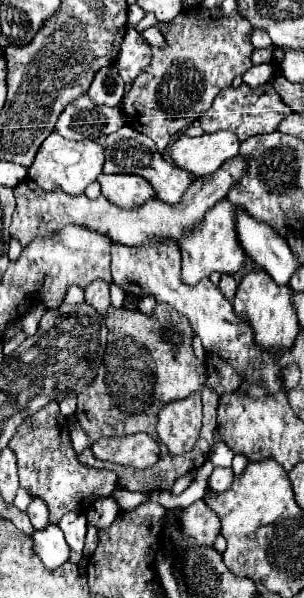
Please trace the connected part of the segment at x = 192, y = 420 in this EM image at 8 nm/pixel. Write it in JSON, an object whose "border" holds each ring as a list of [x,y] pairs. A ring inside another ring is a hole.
{"border":[[[191,394],[161,408],[157,416],[157,434],[173,456],[187,454],[197,444],[201,420],[201,396]]]}

